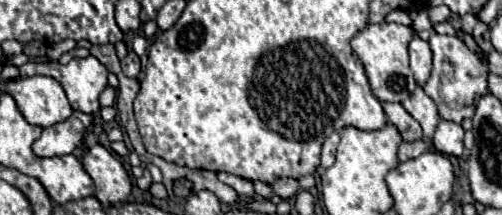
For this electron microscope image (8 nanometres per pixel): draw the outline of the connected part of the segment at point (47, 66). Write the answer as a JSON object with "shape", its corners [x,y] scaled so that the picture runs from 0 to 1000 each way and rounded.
{"shape":[[[185,256],[169,274],[145,265],[133,302],[122,302],[114,284],[98,284],[98,293],[58,284],[46,312],[38,312],[38,330],[42,330],[42,358],[102,349],[125,395],[145,516],[181,526],[181,535],[197,526],[193,460],[213,395],[217,330],[193,265]]]}

